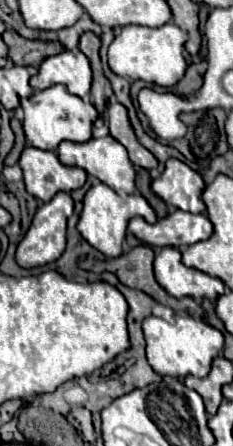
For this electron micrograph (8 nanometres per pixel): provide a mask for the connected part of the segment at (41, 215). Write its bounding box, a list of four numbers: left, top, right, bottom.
[16,192,74,268]

